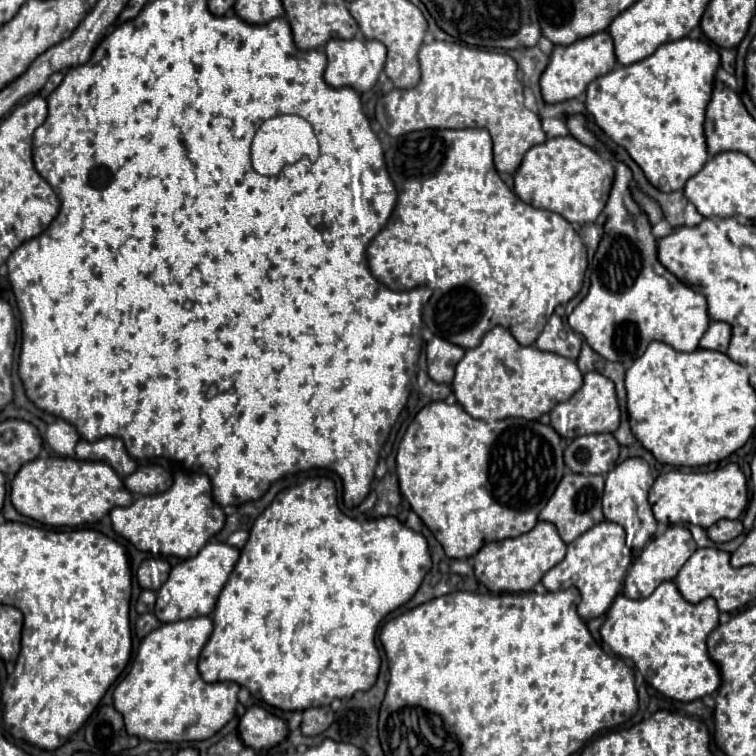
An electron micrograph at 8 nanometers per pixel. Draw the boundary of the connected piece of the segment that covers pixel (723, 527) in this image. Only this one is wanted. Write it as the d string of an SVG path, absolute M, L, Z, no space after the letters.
M719 520L719 522L715 522L715 526L711 526L707 530L707 536L713 542L731 542L741 532L743 532L741 520Z

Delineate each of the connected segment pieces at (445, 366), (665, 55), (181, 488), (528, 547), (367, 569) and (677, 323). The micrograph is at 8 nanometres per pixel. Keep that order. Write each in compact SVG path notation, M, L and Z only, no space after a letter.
M433 338L427 342L427 364L431 380L439 384L451 384L455 376L455 366L463 358L465 350L457 344L451 344L443 338Z
M691 38L671 40L641 62L617 66L593 80L585 108L607 136L629 152L649 184L661 192L675 192L707 160L703 120L717 68L719 52L709 44Z
M180 468L174 473L176 473L175 482L167 492L153 496L139 496L131 506L113 508L109 516L113 530L125 540L129 540L137 550L149 552L153 556L191 558L199 554L199 550L207 544L207 540L223 528L225 514L223 508L215 504L211 496L211 482L207 474L197 472L185 474L187 472Z
M537 522L533 530L521 534L519 538L507 538L503 542L485 544L473 558L475 578L493 594L529 592L547 570L551 570L565 558L565 548L567 544L559 538L555 526L551 526L549 522Z
M309 478L295 488L287 488L279 492L271 502L271 506L255 520L249 540L241 550L241 558L237 560L225 588L221 590L217 606L211 616L215 628L199 656L199 674L203 676L205 682L227 682L227 680L237 682L239 686L247 688L255 698L281 710L307 710L313 706L327 706L335 698L351 698L355 692L365 692L375 684L381 666L381 658L375 646L377 628L389 612L393 612L395 608L409 602L415 596L423 576L431 570L429 546L423 534L413 532L393 516L363 520L363 522L345 516L337 506L335 492L337 492L335 484L329 478Z
M617 164L613 190L609 196L609 202L605 206L607 222L605 222L605 236L599 244L599 250L593 256L591 264L591 286L587 296L579 302L579 306L569 314L569 326L573 332L581 334L585 342L603 358L611 362L631 364L635 358L643 356L645 348L653 340L667 342L671 348L679 352L691 352L697 350L701 336L705 334L709 326L707 316L707 302L705 296L691 286L679 282L659 260L657 260L657 240L651 234L651 224L647 222L647 216L641 214L639 206L633 202L631 192L631 170L625 164Z

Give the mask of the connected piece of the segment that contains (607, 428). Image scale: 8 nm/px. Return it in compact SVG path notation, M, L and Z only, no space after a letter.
M585 374L583 386L579 392L575 392L567 402L557 404L551 410L551 428L561 438L577 438L583 434L599 434L599 432L615 432L619 426L619 406L615 396L615 384L609 378L603 378L603 374Z

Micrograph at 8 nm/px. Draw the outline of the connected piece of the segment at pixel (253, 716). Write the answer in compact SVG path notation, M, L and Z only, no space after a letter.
M251 706L239 722L239 736L253 750L269 750L287 738L287 724L261 706Z

